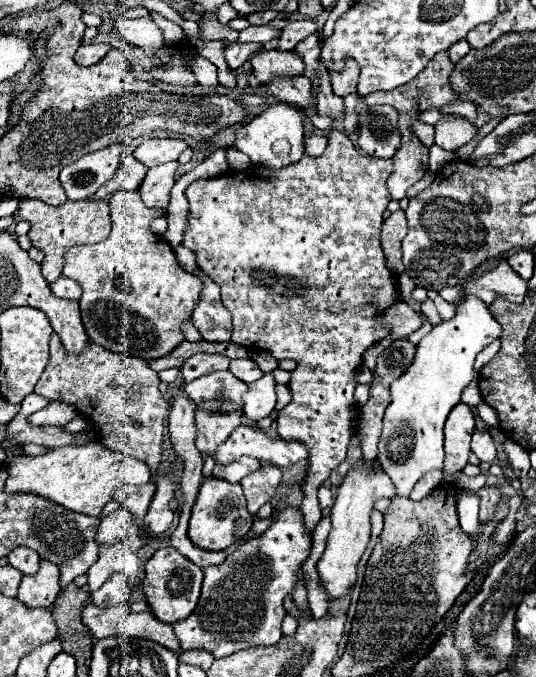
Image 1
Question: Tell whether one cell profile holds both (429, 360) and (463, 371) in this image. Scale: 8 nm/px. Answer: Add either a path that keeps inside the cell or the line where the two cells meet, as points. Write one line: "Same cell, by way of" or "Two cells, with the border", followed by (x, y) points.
Same cell, by way of (446, 361)

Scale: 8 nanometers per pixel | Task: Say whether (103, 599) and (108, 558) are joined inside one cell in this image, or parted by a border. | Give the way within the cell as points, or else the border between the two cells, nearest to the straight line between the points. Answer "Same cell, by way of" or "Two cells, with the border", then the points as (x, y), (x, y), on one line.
Two cells, with the border (90, 593), (96, 592), (113, 574), (123, 574), (128, 581)

